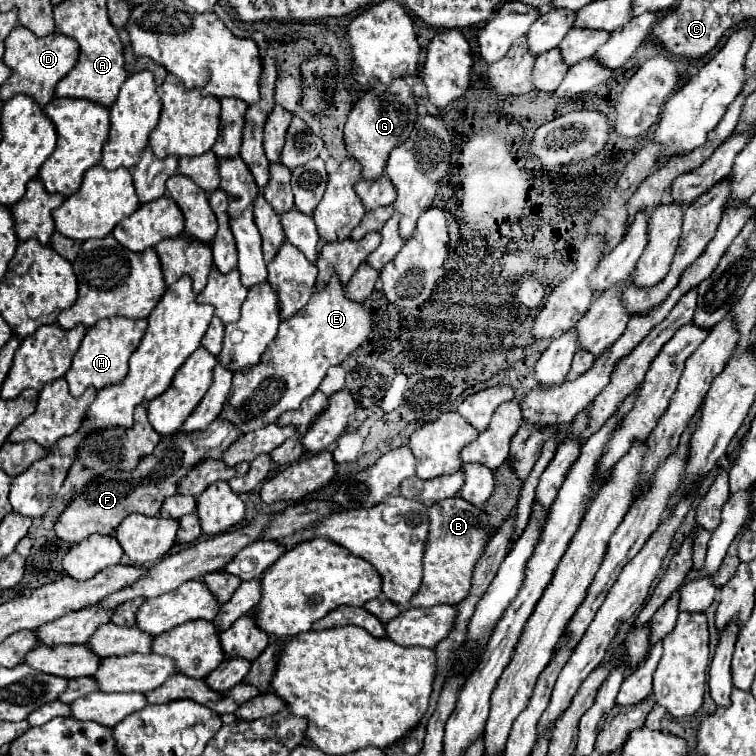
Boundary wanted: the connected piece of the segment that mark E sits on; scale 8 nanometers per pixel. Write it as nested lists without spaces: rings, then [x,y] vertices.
[[[332,275],[330,283],[312,295],[312,303],[308,303],[306,309],[296,313],[292,321],[280,323],[278,335],[260,361],[234,375],[232,393],[220,417],[230,419],[242,429],[242,433],[276,423],[284,411],[300,409],[300,403],[318,389],[326,369],[340,365],[362,341],[368,339],[370,331],[372,317],[364,303],[348,299],[342,281]]]

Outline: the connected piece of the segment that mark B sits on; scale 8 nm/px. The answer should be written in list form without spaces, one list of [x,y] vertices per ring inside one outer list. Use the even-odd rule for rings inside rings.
[[[460,495],[452,499],[438,501],[430,507],[430,531],[428,531],[428,549],[424,553],[424,577],[420,593],[412,597],[412,607],[434,607],[442,603],[458,605],[468,597],[474,567],[484,553],[494,527],[484,507],[462,499]]]

